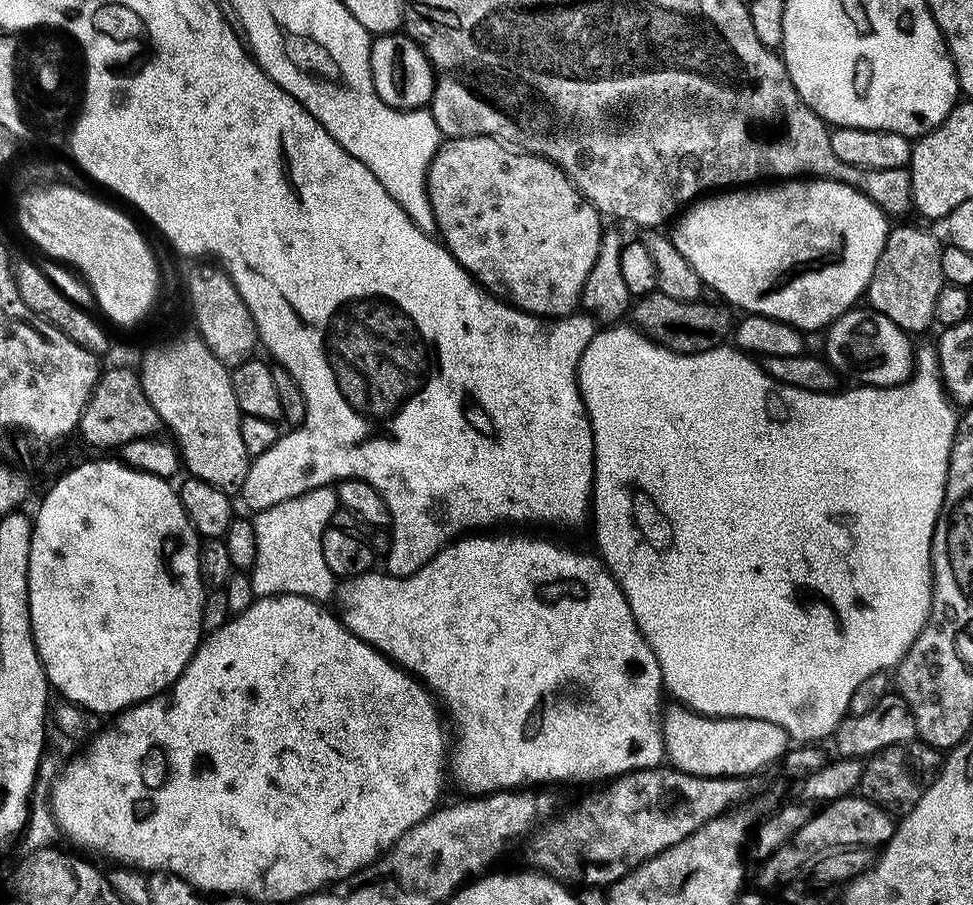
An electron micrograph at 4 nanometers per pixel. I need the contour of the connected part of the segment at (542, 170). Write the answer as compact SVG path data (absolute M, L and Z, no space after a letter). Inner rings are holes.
M479 135L458 137L456 139L448 138L441 143L440 149L436 151L436 157L432 160L430 195L432 197L432 213L436 218L439 239L444 247L447 248L448 253L472 275L472 279L481 288L511 304L513 308L519 308L522 312L536 314L544 310L540 308L556 308L555 315L563 318L573 315L581 307L580 295L582 294L582 286L594 266L594 258L598 258L598 246L602 235L602 227L600 228L602 216L591 202L580 195L579 190L574 187L568 175L555 162L547 160L545 156L517 152L492 136Z

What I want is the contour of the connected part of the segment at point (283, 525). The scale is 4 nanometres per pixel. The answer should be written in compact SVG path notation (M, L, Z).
M331 487L316 488L298 498L290 498L286 502L278 502L278 506L270 506L270 510L255 513L256 525L256 563L250 569L252 588L257 597L261 596L302 596L308 600L326 602L335 595L338 587L322 553L322 534L330 526L334 512L339 509L339 500L335 489Z

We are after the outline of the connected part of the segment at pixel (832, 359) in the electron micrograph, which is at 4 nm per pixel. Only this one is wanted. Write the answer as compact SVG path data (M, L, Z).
M852 308L827 327L825 359L839 375L854 376L871 387L892 387L909 379L915 369L911 337L881 312Z

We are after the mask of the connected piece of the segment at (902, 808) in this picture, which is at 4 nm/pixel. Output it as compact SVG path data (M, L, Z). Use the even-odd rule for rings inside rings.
M919 739L909 740L907 744L886 746L881 752L867 757L858 792L893 814L907 814L920 801L922 794L930 790L941 767L941 753Z

